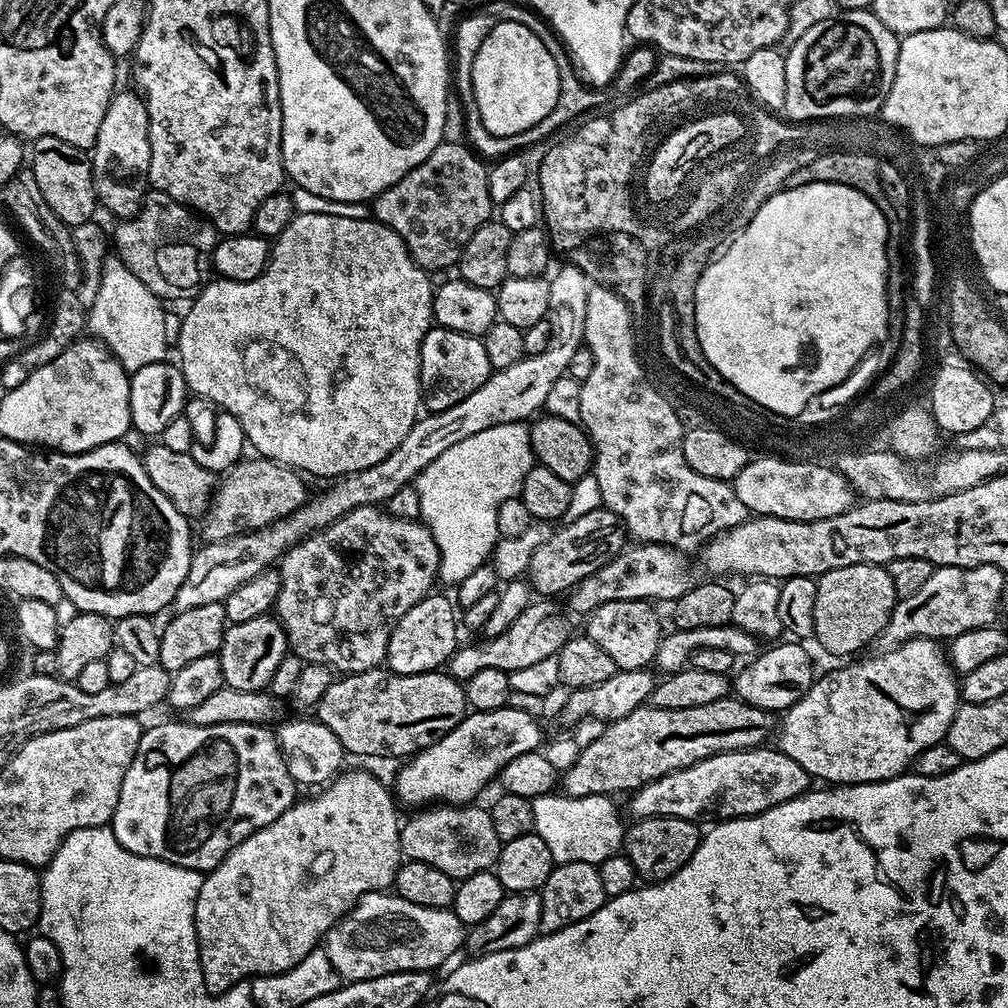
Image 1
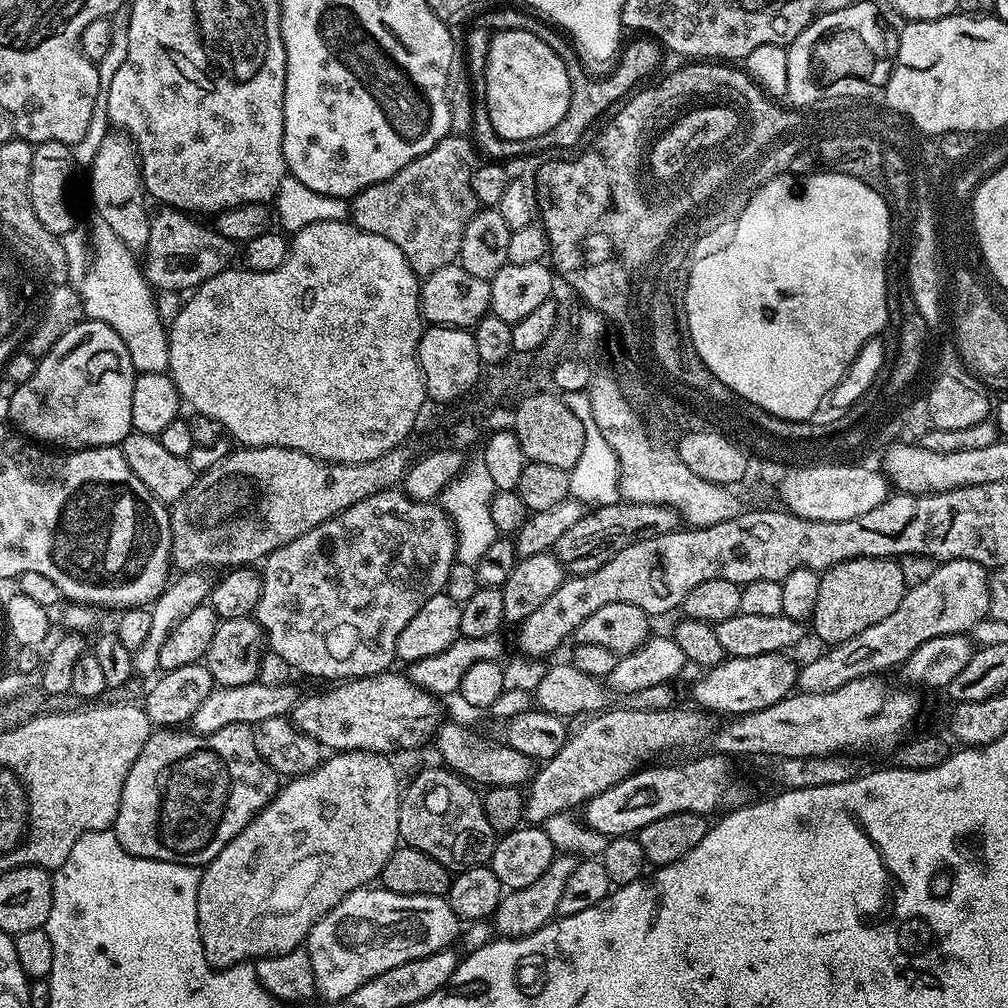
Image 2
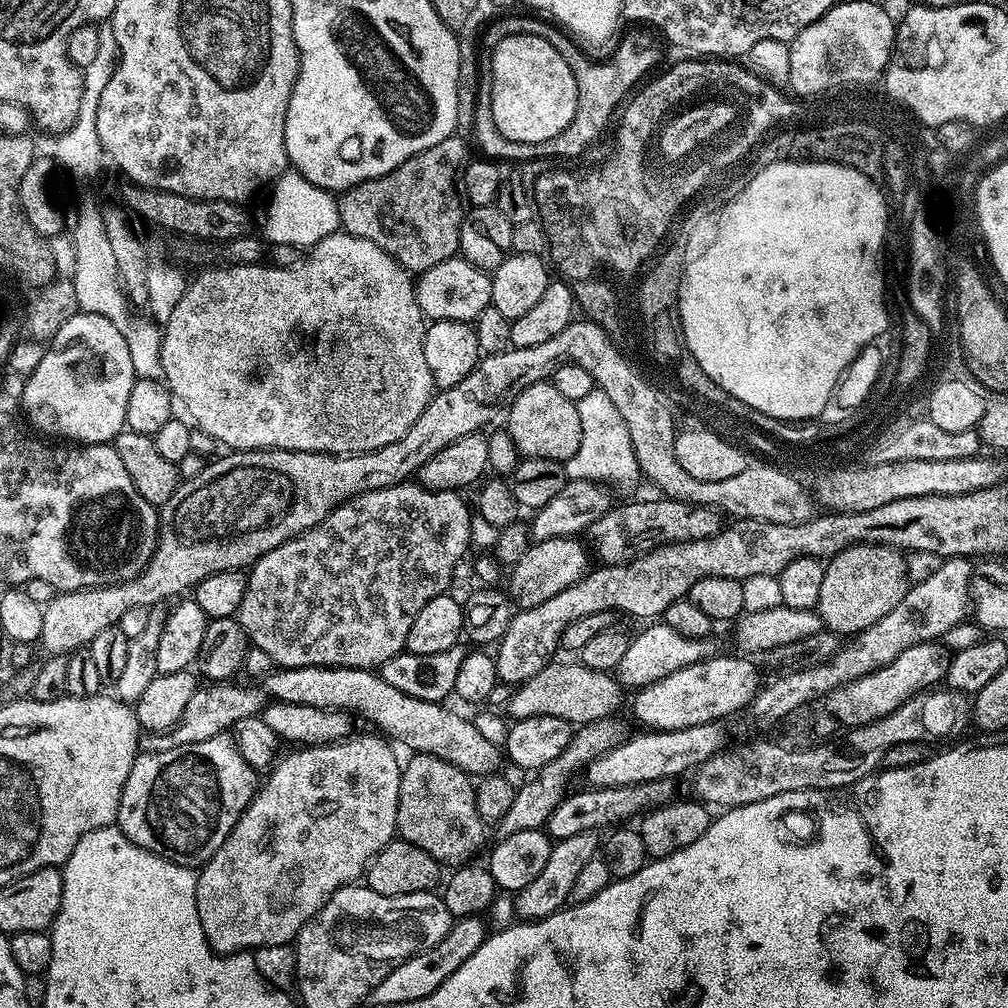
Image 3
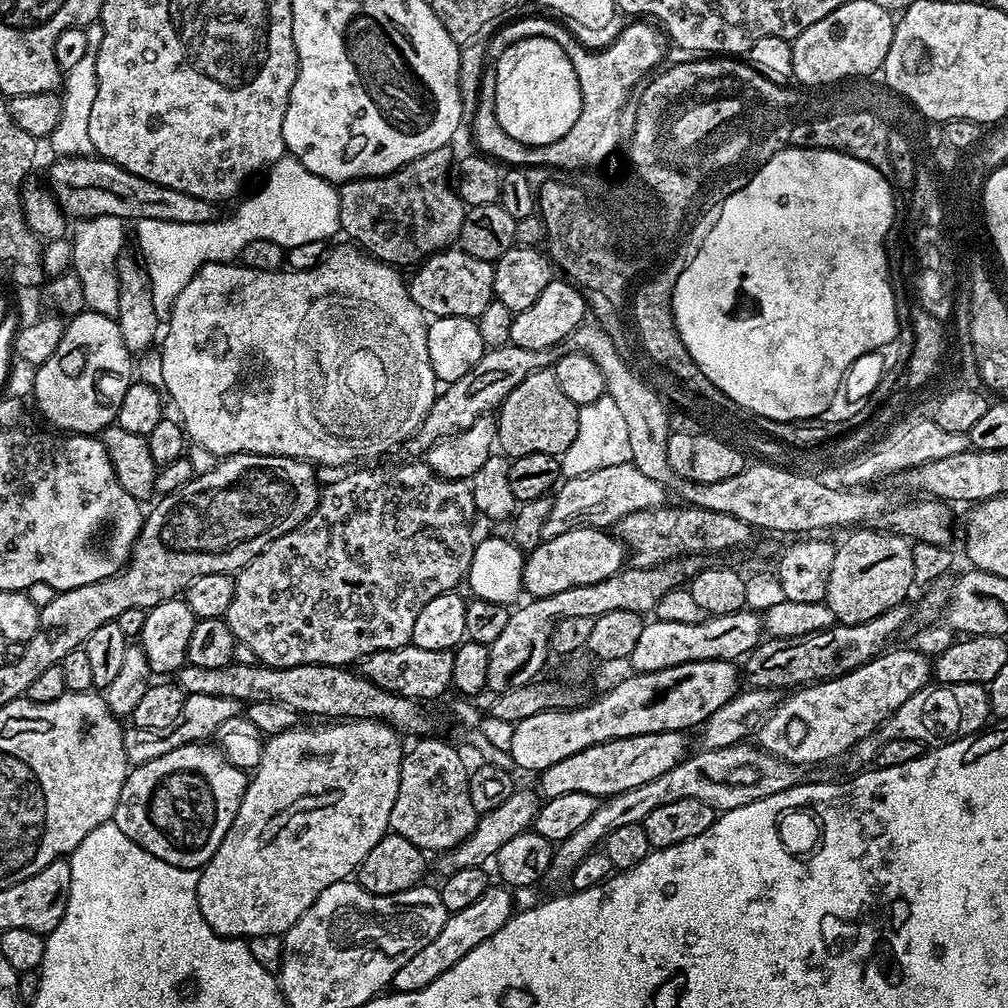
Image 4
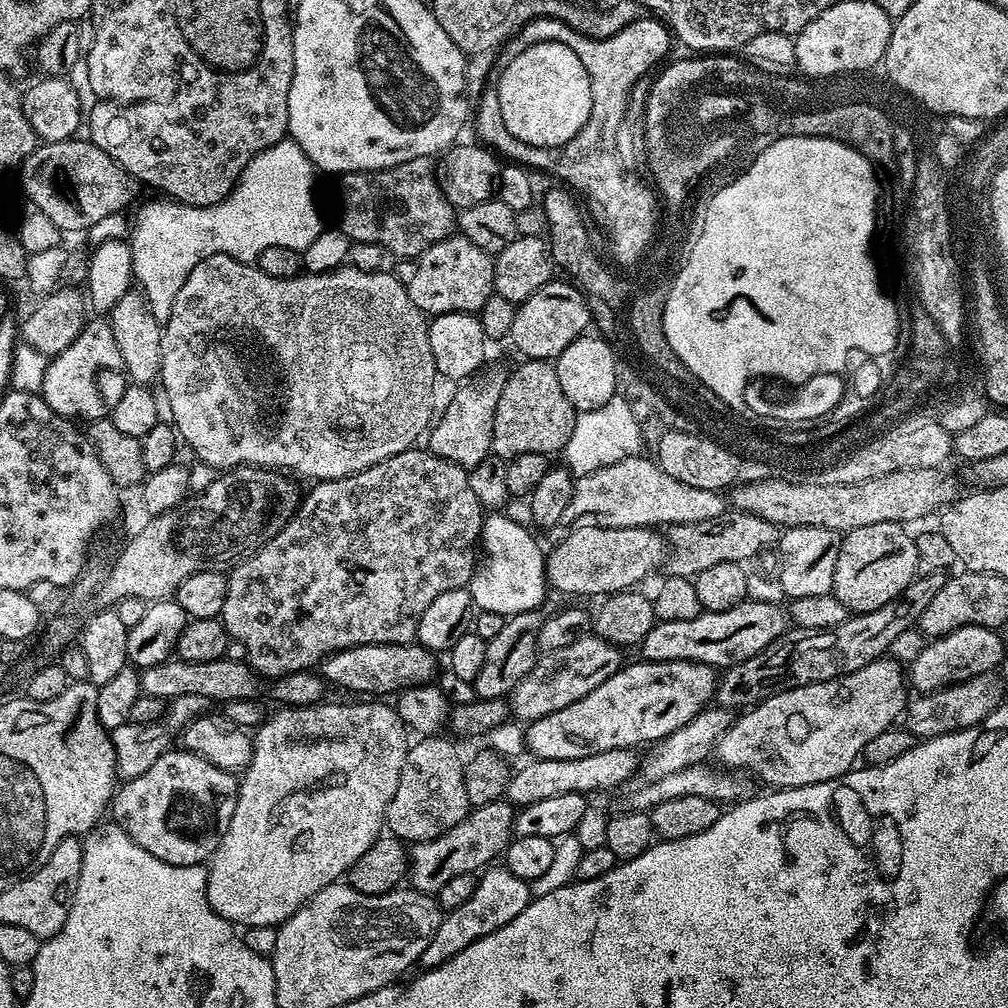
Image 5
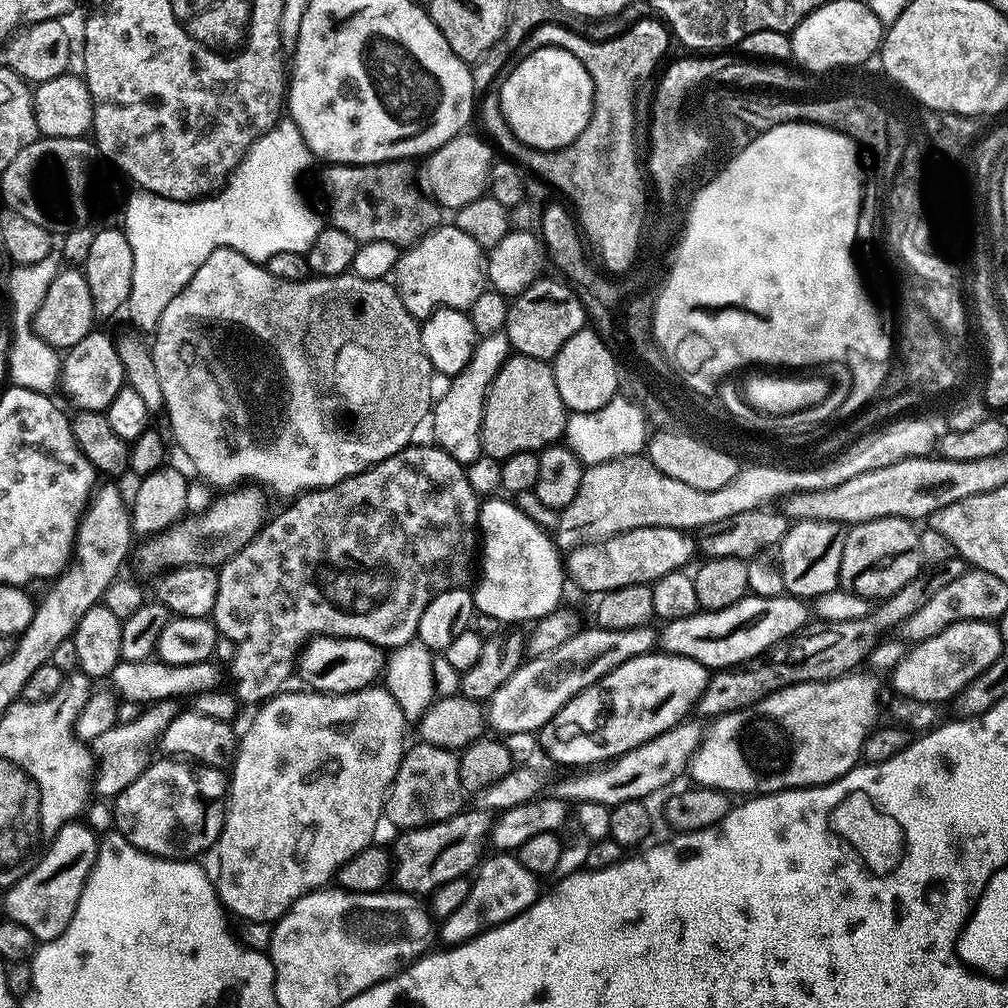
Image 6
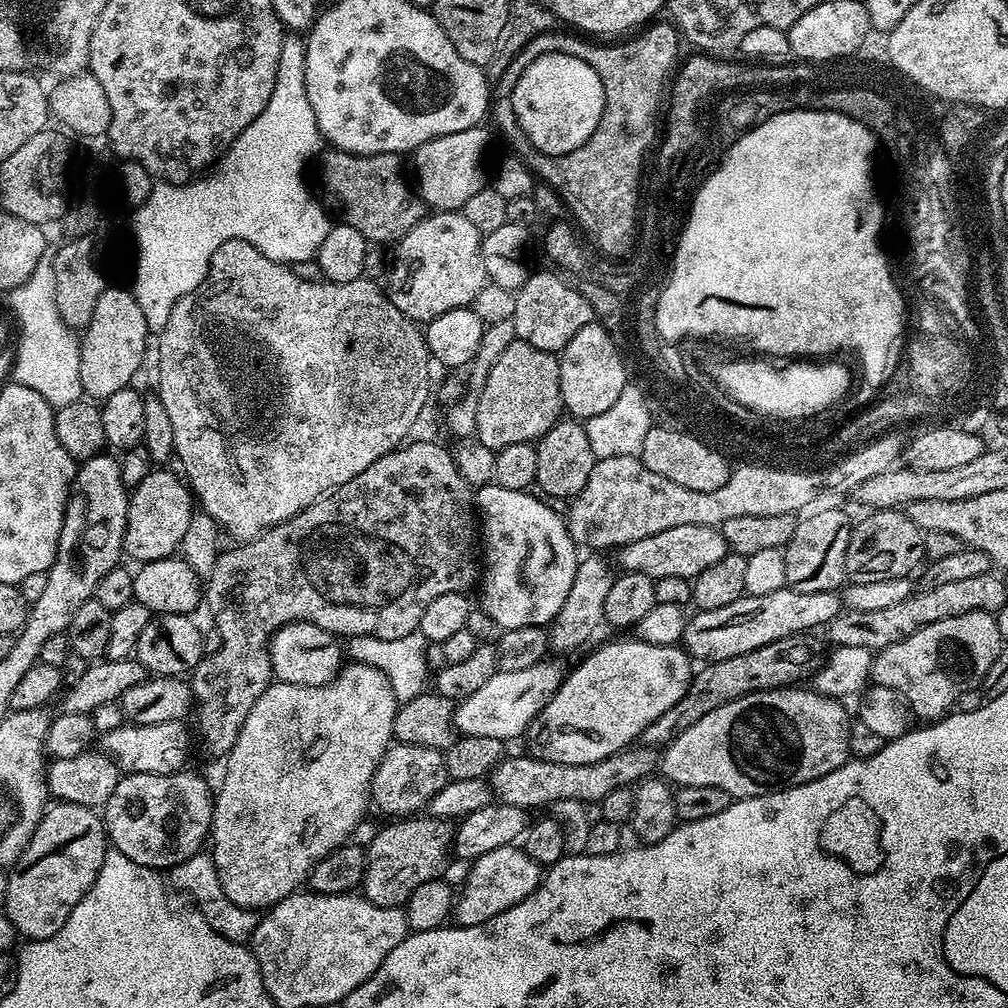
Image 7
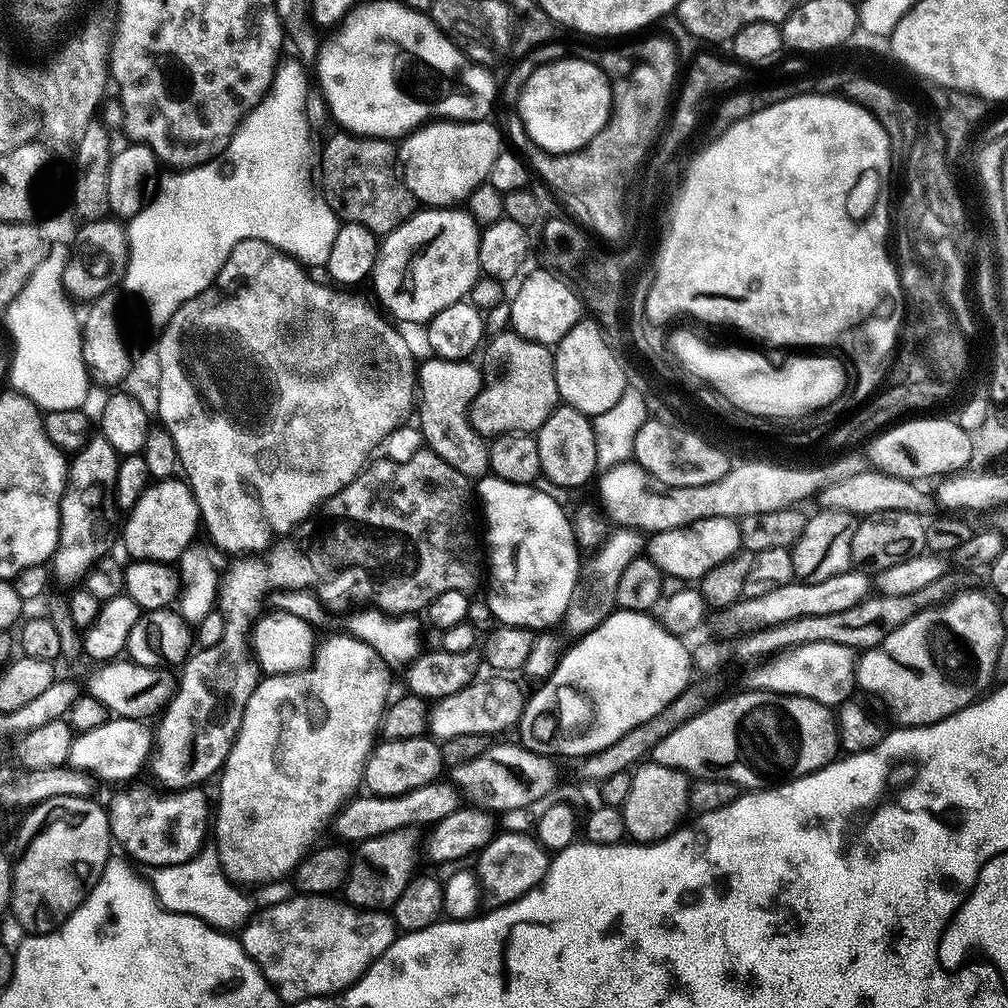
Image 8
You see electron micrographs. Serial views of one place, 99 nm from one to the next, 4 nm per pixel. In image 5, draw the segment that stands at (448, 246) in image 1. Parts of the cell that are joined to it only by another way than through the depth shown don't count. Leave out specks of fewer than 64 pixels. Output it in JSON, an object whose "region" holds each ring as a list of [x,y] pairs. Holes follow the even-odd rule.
{"region":[[[419,156],[418,158],[410,158],[410,162],[402,162],[393,168],[380,168],[377,172],[346,172],[339,177],[340,180],[340,221],[338,227],[340,231],[347,234],[349,240],[360,244],[373,244],[376,248],[385,248],[388,252],[393,252],[396,256],[409,256],[415,258],[421,256],[422,253],[430,246],[434,246],[438,242],[442,242],[447,236],[453,235],[454,229],[458,224],[457,209],[452,207],[450,201],[442,194],[440,189],[440,181],[438,179],[438,164],[433,157]]]}

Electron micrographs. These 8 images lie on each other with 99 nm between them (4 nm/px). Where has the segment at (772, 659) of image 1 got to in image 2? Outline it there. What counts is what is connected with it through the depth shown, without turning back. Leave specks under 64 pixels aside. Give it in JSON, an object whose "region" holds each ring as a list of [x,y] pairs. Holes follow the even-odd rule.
{"region":[[[775,652],[758,654],[758,658],[726,658],[718,666],[707,669],[701,675],[704,677],[693,686],[692,692],[697,700],[695,703],[712,714],[729,712],[728,716],[732,718],[745,716],[748,712],[766,710],[766,706],[774,706],[774,702],[793,695],[797,687],[798,664],[790,657],[791,655]]]}

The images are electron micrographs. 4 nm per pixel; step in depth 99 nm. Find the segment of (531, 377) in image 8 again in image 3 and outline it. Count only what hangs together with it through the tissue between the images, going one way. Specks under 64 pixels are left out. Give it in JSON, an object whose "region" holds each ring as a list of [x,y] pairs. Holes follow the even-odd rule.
{"region":[[[551,382],[526,386],[518,398],[514,398],[506,409],[508,436],[524,458],[550,458],[561,462],[572,462],[581,455],[582,418],[578,418],[576,401],[565,398],[554,390]]]}

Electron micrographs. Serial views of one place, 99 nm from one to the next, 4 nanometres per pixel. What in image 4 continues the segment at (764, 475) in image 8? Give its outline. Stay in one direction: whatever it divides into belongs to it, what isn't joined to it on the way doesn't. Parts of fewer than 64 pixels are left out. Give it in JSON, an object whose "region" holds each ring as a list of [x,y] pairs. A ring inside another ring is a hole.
{"region":[[[631,462],[622,466],[606,466],[603,470],[590,470],[590,474],[567,477],[555,489],[552,496],[552,509],[542,526],[542,540],[558,538],[558,534],[566,534],[566,530],[575,528],[611,529],[619,524],[622,518],[626,518],[626,514],[634,514],[638,510],[647,508],[661,507],[665,503],[664,496],[666,496],[664,487],[658,482],[654,482],[654,478],[646,478],[646,474],[642,474],[642,470],[635,468]]]}

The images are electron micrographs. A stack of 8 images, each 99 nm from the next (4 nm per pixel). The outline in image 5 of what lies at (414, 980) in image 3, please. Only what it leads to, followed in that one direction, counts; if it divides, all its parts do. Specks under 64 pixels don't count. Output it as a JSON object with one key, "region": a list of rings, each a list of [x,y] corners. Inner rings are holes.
{"region":[[[489,867],[477,879],[476,889],[474,894],[470,894],[470,899],[462,902],[462,906],[458,906],[441,919],[430,946],[426,946],[426,950],[422,950],[418,961],[419,967],[427,970],[442,966],[450,958],[454,958],[462,950],[466,950],[466,946],[470,946],[476,940],[481,940],[482,937],[488,936],[502,926],[506,926],[514,918],[518,918],[518,914],[522,914],[522,910],[526,910],[526,906],[530,902],[528,888],[530,888],[529,881],[518,878],[508,868]]]}

